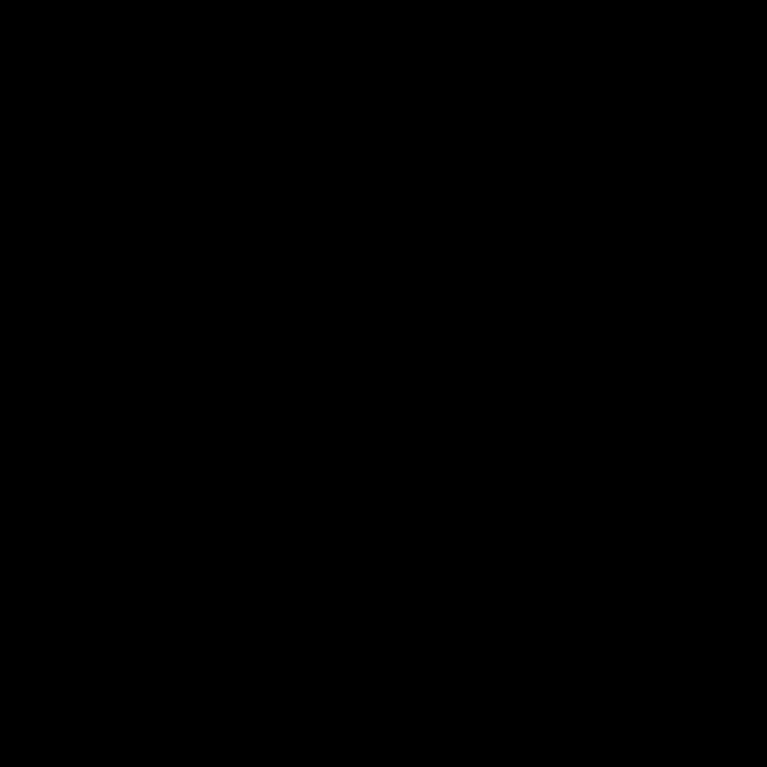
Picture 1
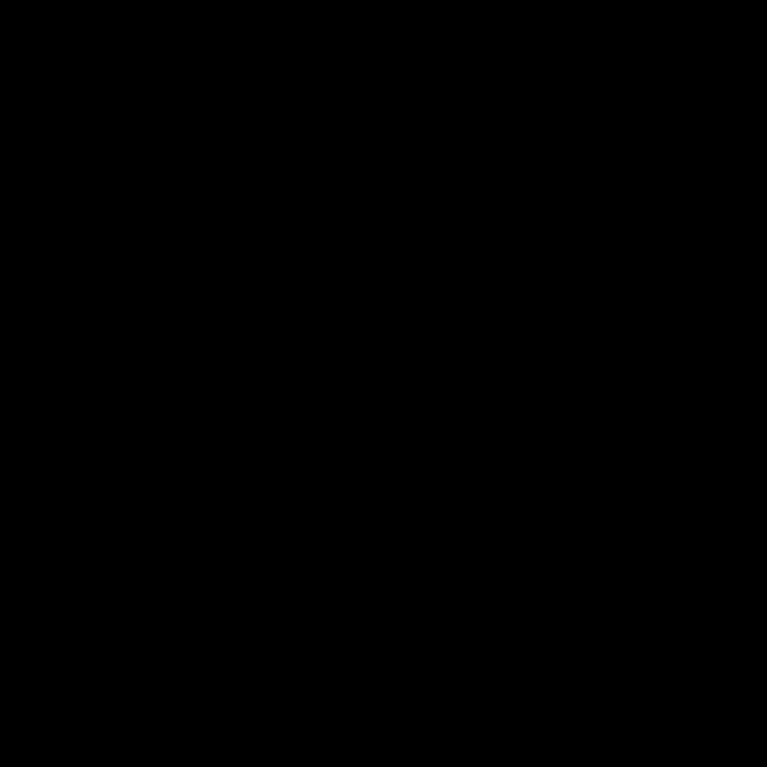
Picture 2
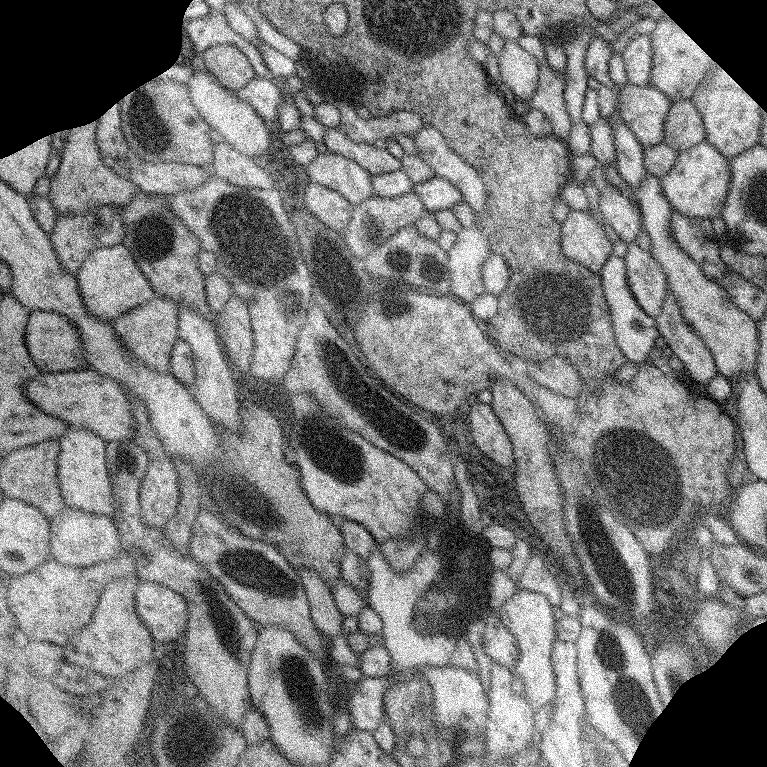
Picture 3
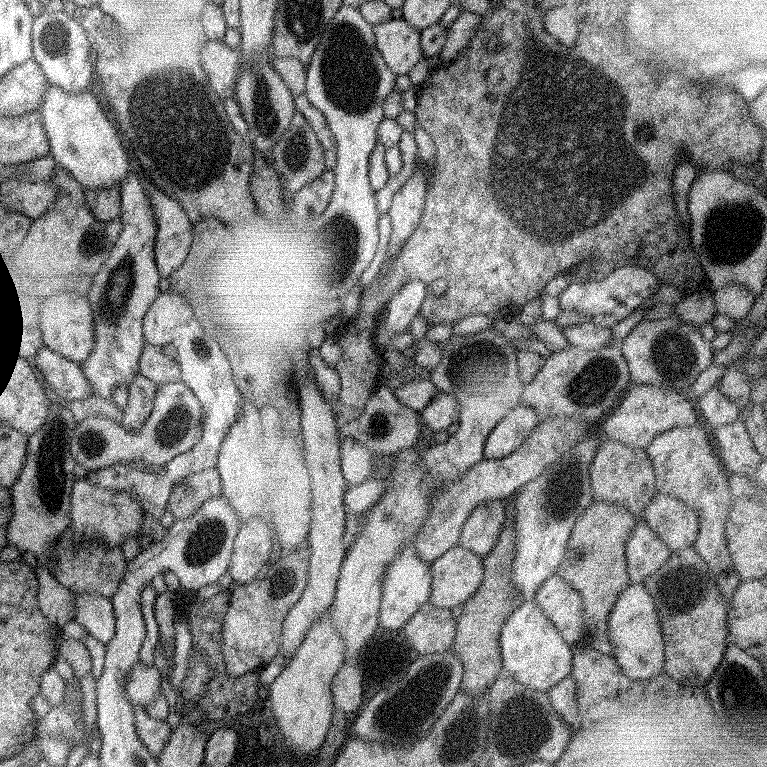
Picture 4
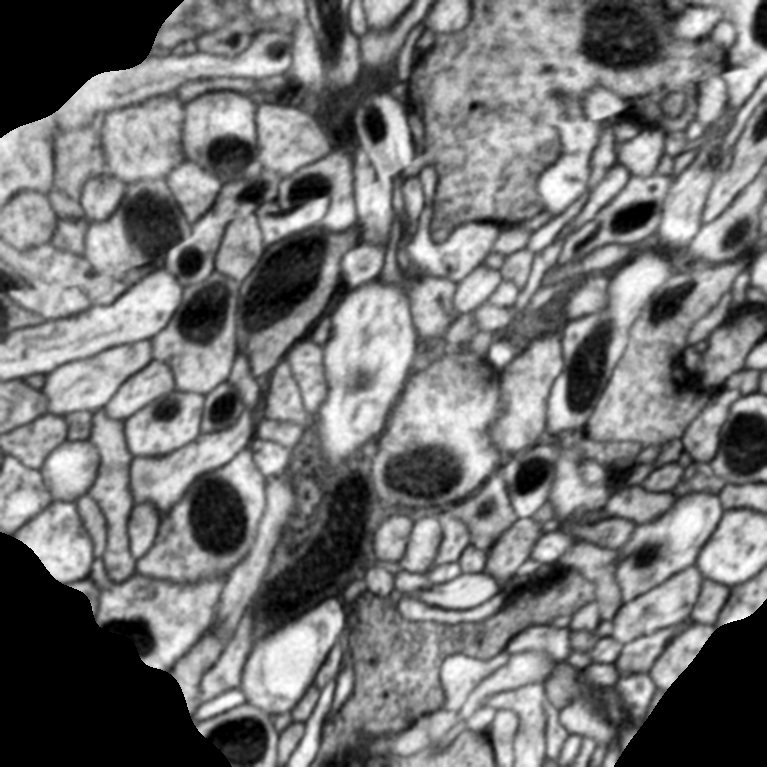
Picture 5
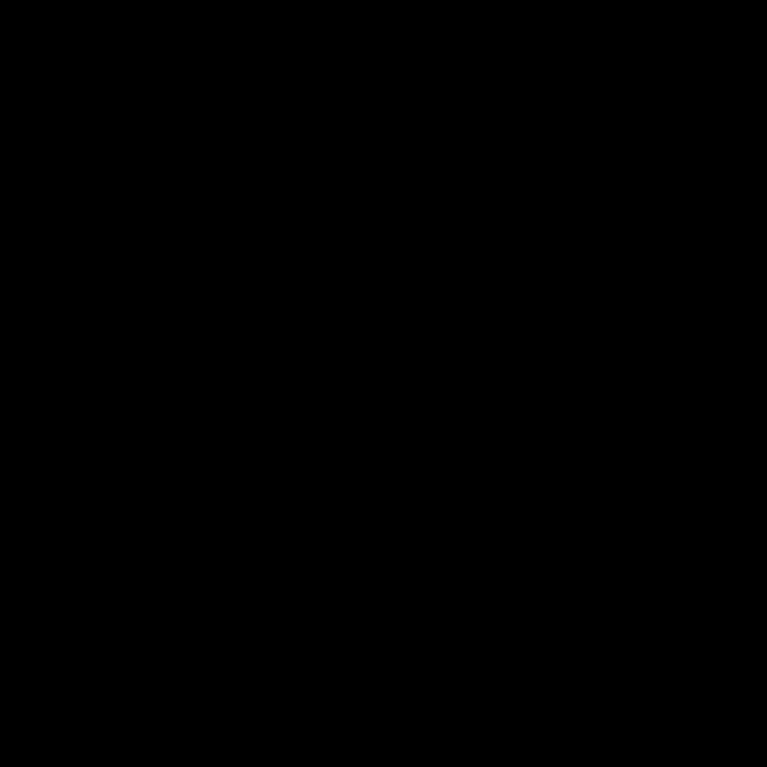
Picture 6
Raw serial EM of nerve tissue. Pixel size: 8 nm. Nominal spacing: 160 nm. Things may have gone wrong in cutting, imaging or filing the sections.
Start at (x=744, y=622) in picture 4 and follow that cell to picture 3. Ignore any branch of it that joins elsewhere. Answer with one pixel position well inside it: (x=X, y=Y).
(x=18, y=533)

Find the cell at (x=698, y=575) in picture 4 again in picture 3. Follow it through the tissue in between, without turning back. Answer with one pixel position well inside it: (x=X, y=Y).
(x=29, y=473)

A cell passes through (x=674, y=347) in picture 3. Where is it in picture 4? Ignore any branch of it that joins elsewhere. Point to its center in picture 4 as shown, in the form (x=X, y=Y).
(x=68, y=242)

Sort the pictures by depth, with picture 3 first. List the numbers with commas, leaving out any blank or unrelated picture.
3, 5, 4

